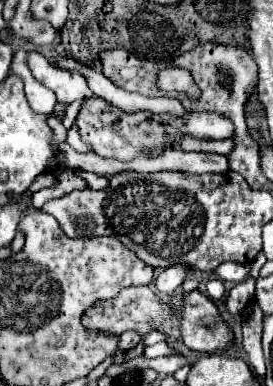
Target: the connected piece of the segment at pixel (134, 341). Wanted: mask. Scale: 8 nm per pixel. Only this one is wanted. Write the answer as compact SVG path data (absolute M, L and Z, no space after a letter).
M125 331L122 335L120 335L118 349L126 352L136 347L140 340L141 336L137 333L137 331Z

